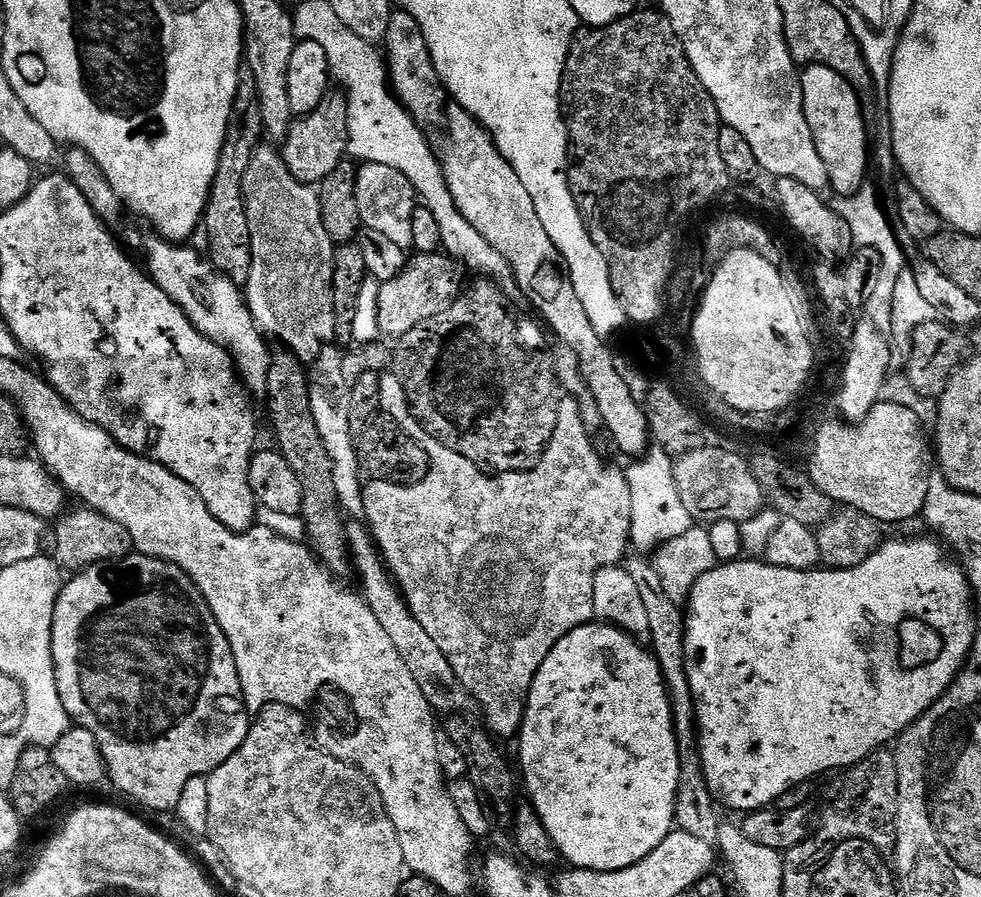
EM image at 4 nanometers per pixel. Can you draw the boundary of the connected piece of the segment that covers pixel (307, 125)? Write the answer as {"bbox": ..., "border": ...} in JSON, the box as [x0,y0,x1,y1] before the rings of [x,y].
{"bbox":[282,90,348,185],"border":[[[332,90],[308,116],[293,119],[288,136],[282,141],[282,155],[290,174],[298,182],[319,185],[339,164],[345,163],[348,151],[348,97],[343,91]]]}

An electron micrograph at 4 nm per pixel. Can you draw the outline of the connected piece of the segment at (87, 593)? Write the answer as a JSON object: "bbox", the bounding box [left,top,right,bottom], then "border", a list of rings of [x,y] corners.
{"bbox":[52,554,250,813],"border":[[[129,554],[121,560],[113,560],[111,564],[95,564],[85,568],[75,573],[71,579],[69,584],[67,581],[61,587],[52,623],[53,658],[62,705],[73,725],[90,730],[90,734],[94,734],[110,784],[112,780],[118,791],[125,792],[130,799],[137,800],[156,812],[175,813],[178,798],[182,798],[182,790],[186,790],[186,782],[190,782],[190,778],[207,777],[215,768],[222,766],[222,762],[230,759],[248,736],[250,713],[244,704],[244,691],[240,685],[238,666],[234,662],[230,642],[222,626],[218,626],[198,586],[194,586],[191,578],[177,564],[153,556]]]}

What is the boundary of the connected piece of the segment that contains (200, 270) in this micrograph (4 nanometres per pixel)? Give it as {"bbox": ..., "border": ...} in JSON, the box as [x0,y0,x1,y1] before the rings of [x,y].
{"bbox":[140,230,274,398],"border":[[[148,230],[140,240],[140,248],[148,259],[146,271],[152,281],[179,306],[203,336],[222,345],[231,354],[236,362],[236,371],[249,393],[256,398],[267,397],[266,378],[270,378],[274,352],[268,349],[269,341],[252,317],[241,285],[235,284],[224,272],[219,272],[203,251],[195,252],[188,247],[192,246],[165,240],[154,230]]]}

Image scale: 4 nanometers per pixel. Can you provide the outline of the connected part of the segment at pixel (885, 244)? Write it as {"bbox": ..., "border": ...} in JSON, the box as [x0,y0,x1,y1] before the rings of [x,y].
{"bbox":[830,186,906,334],"border":[[[866,186],[858,194],[853,196],[836,196],[831,201],[830,207],[836,211],[838,218],[846,222],[848,235],[851,243],[856,248],[869,247],[878,253],[882,258],[882,274],[879,275],[878,286],[875,287],[874,294],[871,295],[866,307],[867,319],[876,327],[876,331],[885,334],[893,331],[892,307],[894,306],[894,285],[898,278],[906,271],[904,264],[904,248],[896,241],[896,236],[892,233],[892,226],[884,214],[884,208],[880,205],[880,200],[876,197],[876,192],[872,186]]]}

